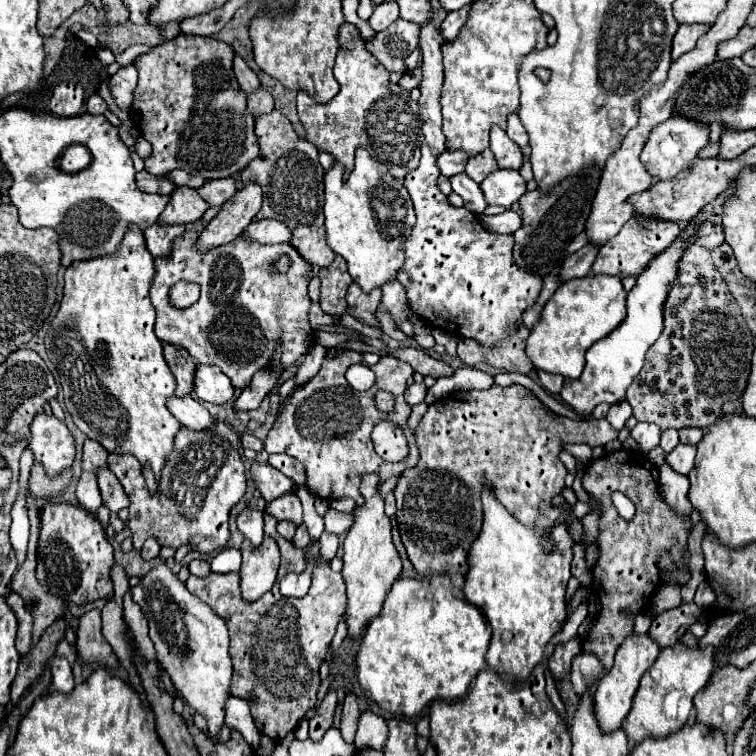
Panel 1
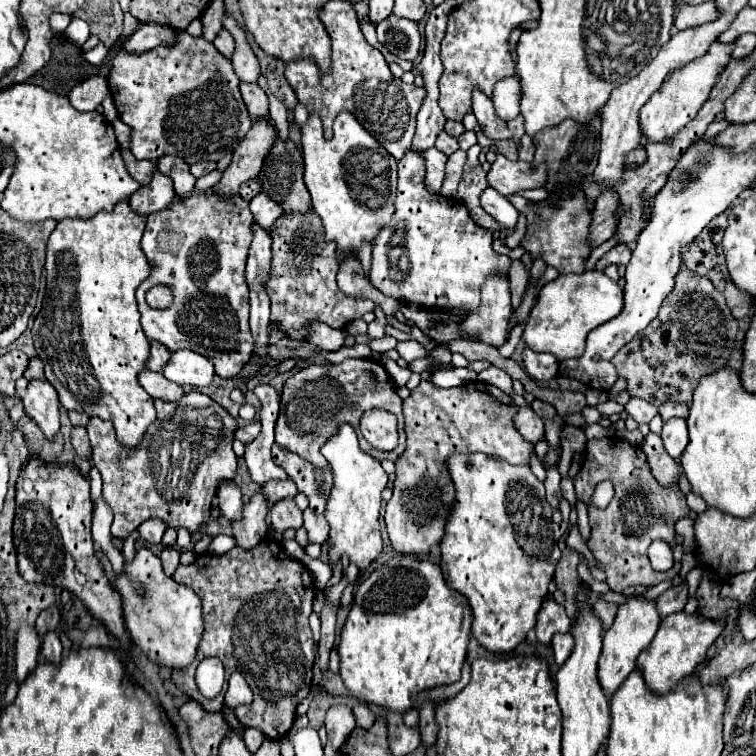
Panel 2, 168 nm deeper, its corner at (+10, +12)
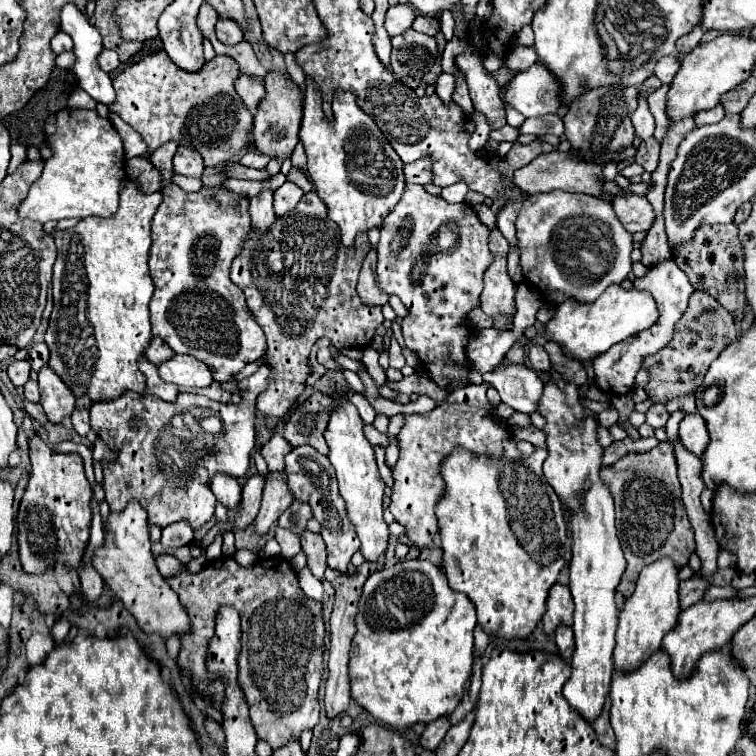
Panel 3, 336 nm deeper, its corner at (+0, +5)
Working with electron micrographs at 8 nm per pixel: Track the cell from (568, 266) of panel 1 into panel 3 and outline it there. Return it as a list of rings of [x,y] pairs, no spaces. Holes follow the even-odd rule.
[[[617,195],[611,203],[617,219],[629,233],[647,231],[653,225],[655,213],[645,195]]]

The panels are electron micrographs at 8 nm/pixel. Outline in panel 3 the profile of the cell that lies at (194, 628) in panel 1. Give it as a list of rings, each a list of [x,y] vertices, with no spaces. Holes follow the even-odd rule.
[[[131,501],[125,511],[111,513],[109,533],[105,535],[105,547],[95,551],[93,565],[147,635],[157,633],[163,639],[177,635],[181,639],[183,635],[191,633],[191,619],[185,605],[179,601],[179,595],[169,587],[167,579],[159,573],[155,565],[147,527],[147,511],[135,501]]]

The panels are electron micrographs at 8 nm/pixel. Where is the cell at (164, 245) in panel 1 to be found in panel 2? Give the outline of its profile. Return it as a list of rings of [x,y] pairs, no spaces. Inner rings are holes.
[[[157,170],[157,172],[153,172],[153,180],[147,186],[141,186],[129,198],[129,204],[135,212],[149,216],[153,212],[167,208],[173,202],[173,196],[175,196],[175,192],[173,192],[171,180]]]

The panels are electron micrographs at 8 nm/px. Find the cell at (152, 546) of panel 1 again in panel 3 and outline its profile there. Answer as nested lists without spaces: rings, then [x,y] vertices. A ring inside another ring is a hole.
[[[171,523],[163,527],[161,545],[167,549],[175,549],[193,541],[193,529],[187,523]]]

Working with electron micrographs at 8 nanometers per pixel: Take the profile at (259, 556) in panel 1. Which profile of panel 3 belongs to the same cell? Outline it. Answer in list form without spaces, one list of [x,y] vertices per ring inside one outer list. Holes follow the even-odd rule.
[[[271,473],[267,477],[265,489],[263,489],[263,501],[261,501],[261,509],[253,521],[255,525],[255,533],[257,535],[265,535],[271,525],[277,523],[279,515],[291,505],[293,495],[287,487],[287,479],[283,473]]]

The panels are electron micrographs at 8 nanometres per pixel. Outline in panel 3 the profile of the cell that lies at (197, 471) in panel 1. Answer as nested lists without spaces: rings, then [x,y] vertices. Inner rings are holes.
[[[263,365],[259,371],[255,371],[251,377],[247,377],[247,383],[241,383],[241,389],[243,389],[243,401],[239,405],[231,405],[231,403],[217,403],[217,401],[211,401],[209,397],[203,397],[203,395],[193,395],[193,393],[179,393],[177,395],[177,401],[175,403],[167,403],[163,399],[155,399],[153,395],[145,395],[145,397],[139,397],[135,391],[127,391],[123,393],[119,399],[113,399],[113,401],[101,401],[101,403],[95,403],[91,407],[91,427],[93,431],[107,443],[107,447],[113,451],[115,455],[115,461],[101,461],[101,467],[103,467],[103,487],[105,487],[105,501],[109,503],[111,511],[123,511],[127,507],[129,501],[139,501],[141,507],[147,511],[149,515],[149,523],[153,525],[159,525],[159,523],[175,523],[175,521],[187,521],[193,529],[199,529],[201,525],[205,525],[213,513],[215,513],[215,505],[217,505],[217,499],[211,491],[211,477],[215,473],[225,473],[225,475],[231,475],[231,477],[243,477],[247,473],[247,467],[249,467],[249,459],[251,459],[251,451],[255,449],[255,399],[257,395],[261,393],[259,389],[267,389],[271,383],[271,367]]]

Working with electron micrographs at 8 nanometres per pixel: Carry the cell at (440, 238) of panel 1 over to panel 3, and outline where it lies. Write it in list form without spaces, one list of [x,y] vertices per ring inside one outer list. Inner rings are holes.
[[[407,183],[395,211],[391,211],[391,215],[387,215],[383,221],[377,257],[379,287],[389,295],[397,295],[409,311],[401,325],[405,345],[419,355],[429,371],[429,377],[437,385],[449,387],[451,381],[463,381],[463,385],[467,386],[469,364],[465,359],[465,345],[469,339],[469,329],[463,329],[463,321],[467,313],[479,305],[483,273],[493,261],[493,253],[489,249],[489,229],[479,221],[477,213],[473,207],[469,209],[467,203],[451,205],[445,199],[427,193],[423,185]]]

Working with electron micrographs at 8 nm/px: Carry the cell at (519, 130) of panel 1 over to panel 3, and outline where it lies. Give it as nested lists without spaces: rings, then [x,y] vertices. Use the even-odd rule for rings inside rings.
[[[539,63],[523,73],[515,73],[505,89],[505,101],[523,117],[539,117],[559,111],[559,103],[555,103],[555,79],[551,79]]]

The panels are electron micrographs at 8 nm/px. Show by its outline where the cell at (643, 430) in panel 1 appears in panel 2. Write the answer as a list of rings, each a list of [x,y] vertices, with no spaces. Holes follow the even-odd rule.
[[[631,398],[627,404],[625,404],[625,410],[629,416],[633,416],[639,424],[643,422],[651,422],[651,418],[657,416],[657,408],[641,398]]]

